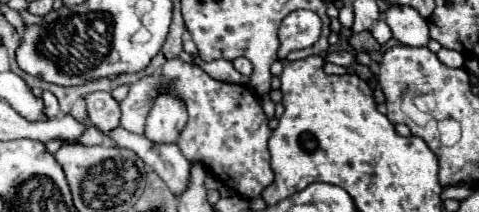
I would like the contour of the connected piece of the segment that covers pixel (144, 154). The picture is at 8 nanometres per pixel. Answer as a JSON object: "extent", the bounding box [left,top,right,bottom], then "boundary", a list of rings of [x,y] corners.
{"extent":[108,128,190,196],"boundary":[[[116,128],[108,136],[118,148],[136,152],[148,166],[152,166],[152,170],[166,182],[174,196],[180,196],[188,188],[190,162],[182,156],[176,144],[154,144],[146,140],[146,136],[132,134],[124,128]]]}

